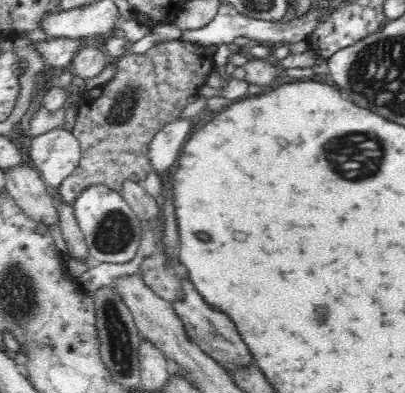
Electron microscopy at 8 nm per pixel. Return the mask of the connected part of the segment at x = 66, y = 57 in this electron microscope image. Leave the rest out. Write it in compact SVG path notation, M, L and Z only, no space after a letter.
M89 37L82 39L72 38L55 38L51 41L43 41L39 43L39 51L46 59L46 64L51 68L64 68L70 70L71 63L73 62L74 55L78 53L78 49L82 49L82 41L89 39Z

